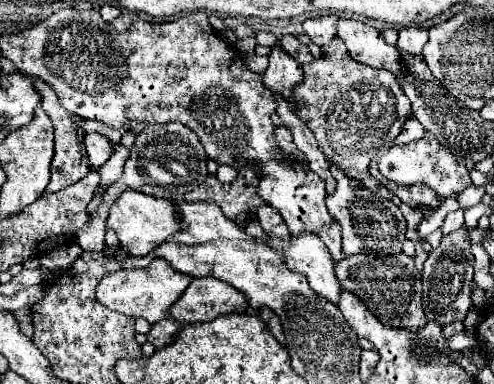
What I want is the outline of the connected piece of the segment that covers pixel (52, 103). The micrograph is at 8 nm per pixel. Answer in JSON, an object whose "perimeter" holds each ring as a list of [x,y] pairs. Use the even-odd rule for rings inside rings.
{"perimeter":[[[33,78],[33,84],[35,84],[35,90],[41,94],[41,106],[49,114],[49,118],[53,122],[53,128],[55,128],[55,156],[53,156],[53,164],[51,164],[51,182],[47,184],[45,190],[47,192],[59,192],[61,188],[67,188],[67,186],[79,182],[89,172],[89,160],[87,160],[87,154],[83,152],[83,136],[85,136],[85,132],[79,126],[81,118],[67,112],[59,104],[55,92],[45,82]]]}

